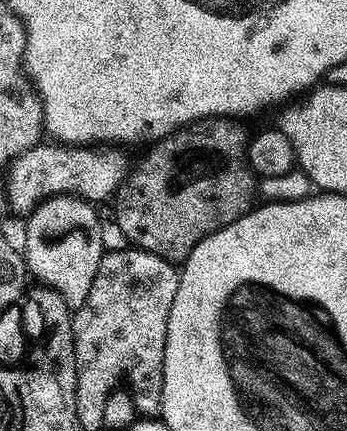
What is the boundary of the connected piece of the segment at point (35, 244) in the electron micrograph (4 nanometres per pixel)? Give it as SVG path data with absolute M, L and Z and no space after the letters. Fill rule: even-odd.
M51 196L42 200L26 217L27 233L23 236L21 251L28 273L34 279L36 276L42 287L61 294L72 310L78 310L85 298L89 298L93 278L97 278L97 266L101 266L105 251L103 228L95 208L92 201L79 196Z

